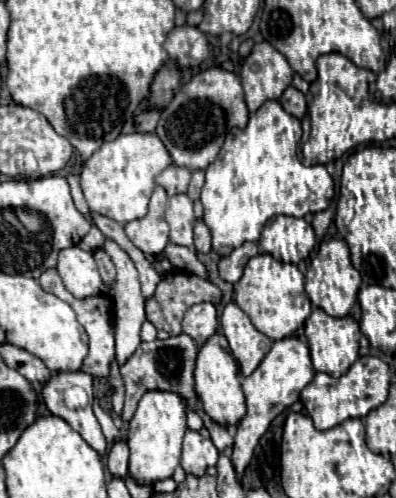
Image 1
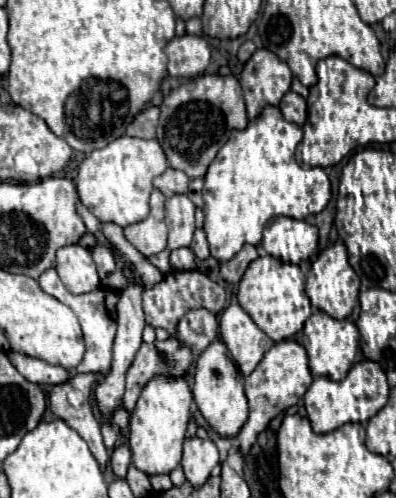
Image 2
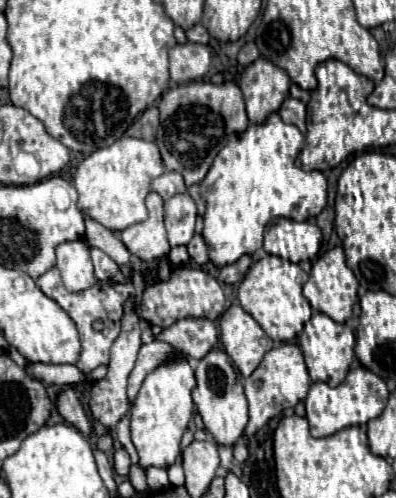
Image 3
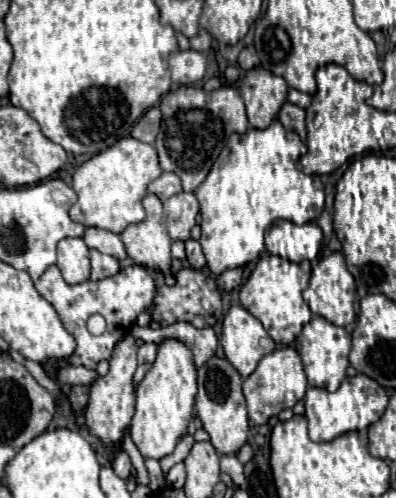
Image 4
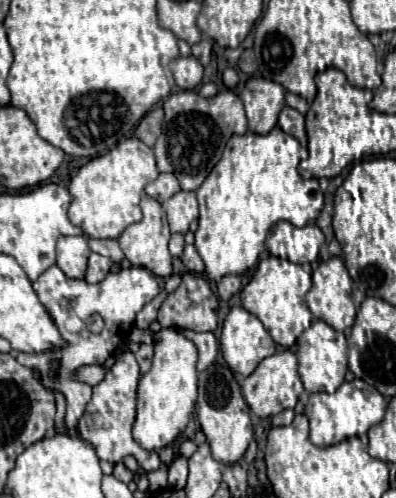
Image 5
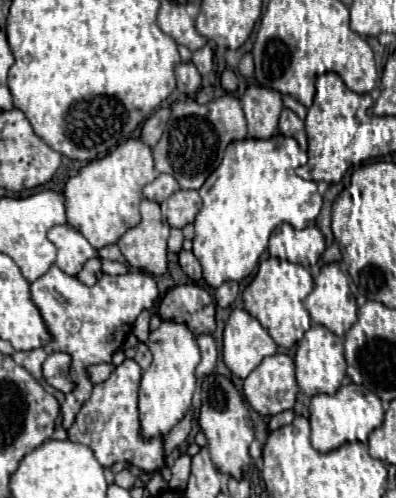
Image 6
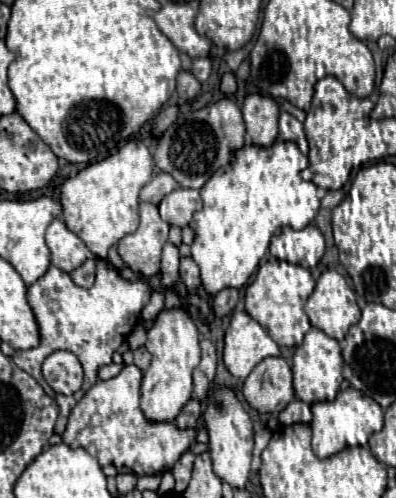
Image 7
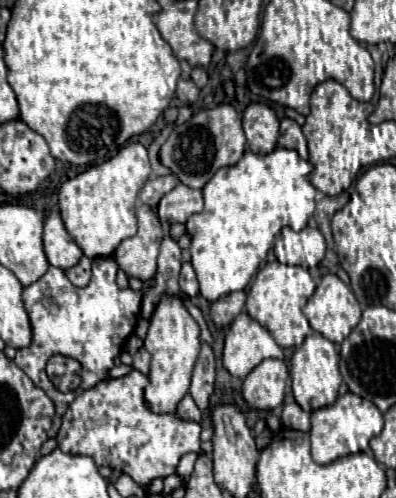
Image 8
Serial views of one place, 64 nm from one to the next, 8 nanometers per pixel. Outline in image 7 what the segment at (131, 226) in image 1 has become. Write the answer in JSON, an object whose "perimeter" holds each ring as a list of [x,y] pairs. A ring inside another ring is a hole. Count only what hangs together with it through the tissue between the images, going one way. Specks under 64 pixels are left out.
{"perimeter":[[[140,202],[140,226],[118,242],[118,252],[128,268],[150,278],[160,272],[162,246],[168,240],[170,224],[158,214],[158,206]]]}

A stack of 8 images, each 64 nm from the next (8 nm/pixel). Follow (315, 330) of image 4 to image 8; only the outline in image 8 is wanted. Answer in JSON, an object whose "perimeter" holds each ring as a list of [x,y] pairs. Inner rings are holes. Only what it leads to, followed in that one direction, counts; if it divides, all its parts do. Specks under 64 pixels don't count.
{"perimeter":[[[310,332],[300,348],[296,348],[292,356],[292,382],[294,382],[294,398],[296,402],[308,410],[314,412],[316,408],[322,408],[324,404],[332,404],[332,400],[338,398],[338,388],[342,384],[342,376],[338,370],[340,354],[336,350],[336,344],[324,338],[320,332]]]}

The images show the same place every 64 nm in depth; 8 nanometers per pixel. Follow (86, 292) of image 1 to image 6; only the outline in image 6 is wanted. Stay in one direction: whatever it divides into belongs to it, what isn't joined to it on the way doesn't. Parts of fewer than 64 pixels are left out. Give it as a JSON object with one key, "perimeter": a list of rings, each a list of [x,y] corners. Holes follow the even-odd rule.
{"perimeter":[[[70,226],[52,228],[48,238],[58,248],[56,266],[70,276],[76,276],[88,258],[100,258],[96,250],[90,246],[90,242]]]}

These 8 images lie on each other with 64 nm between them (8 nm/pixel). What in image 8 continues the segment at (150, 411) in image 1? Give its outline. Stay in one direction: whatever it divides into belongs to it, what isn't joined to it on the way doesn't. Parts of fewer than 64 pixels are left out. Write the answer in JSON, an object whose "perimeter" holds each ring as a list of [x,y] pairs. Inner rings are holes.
{"perimeter":[[[164,296],[150,318],[148,336],[144,348],[152,354],[148,386],[144,388],[144,402],[156,414],[174,414],[178,402],[188,394],[192,368],[200,352],[200,328],[196,320],[188,314],[182,300],[176,296]]]}

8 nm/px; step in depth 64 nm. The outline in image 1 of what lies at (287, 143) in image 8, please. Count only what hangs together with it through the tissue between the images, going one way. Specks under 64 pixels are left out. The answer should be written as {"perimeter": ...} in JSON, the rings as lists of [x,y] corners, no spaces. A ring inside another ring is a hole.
{"perimeter":[[[288,86],[288,88],[284,90],[284,94],[280,96],[278,102],[282,104],[282,108],[284,108],[288,114],[292,114],[292,116],[296,116],[296,118],[302,118],[302,116],[306,114],[304,94],[302,94],[300,90],[296,90],[294,86]]]}

